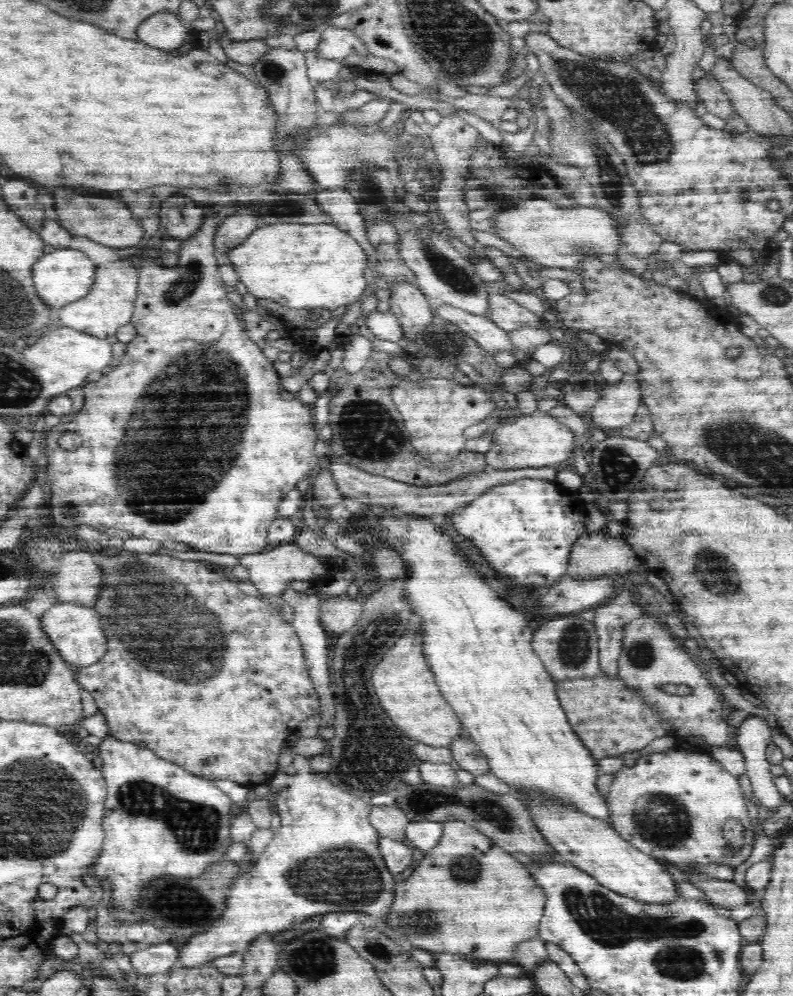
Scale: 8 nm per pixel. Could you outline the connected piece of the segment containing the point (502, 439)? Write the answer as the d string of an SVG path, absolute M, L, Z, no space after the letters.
M536 410L530 414L522 414L508 422L493 428L493 443L486 455L486 463L490 470L516 470L534 466L560 466L562 462L572 466L574 450L574 432L558 421L548 412Z

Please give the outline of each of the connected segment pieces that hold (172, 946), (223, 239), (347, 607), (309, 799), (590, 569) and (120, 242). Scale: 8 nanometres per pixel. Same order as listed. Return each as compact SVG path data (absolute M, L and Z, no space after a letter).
M167 941L135 952L131 955L131 964L139 975L150 976L151 980L155 977L162 980L170 973L171 965L177 956L176 942Z
M236 212L221 222L217 228L215 255L219 264L228 263L228 250L238 246L256 228L256 216L252 212Z
M350 597L346 599L334 598L321 604L320 608L323 629L332 641L342 634L346 634L358 622L362 614L362 604Z
M298 772L286 790L276 796L276 813L280 816L280 826L273 834L255 867L238 876L229 887L224 914L196 938L188 942L180 952L180 962L186 968L204 966L213 959L247 950L258 938L265 934L274 936L278 932L290 930L295 924L302 924L316 914L330 912L330 908L354 908L354 912L370 914L372 918L383 918L391 901L394 900L395 876L388 870L378 847L379 834L370 824L370 811L375 808L367 797L362 798L342 790L327 776L314 772Z
M588 531L581 534L574 542L569 556L568 576L576 580L605 579L624 576L634 570L641 560L635 552L623 542L622 536L612 537L607 531Z
M56 188L56 212L58 222L63 230L74 236L86 236L103 246L116 249L126 249L138 245L144 229L132 218L132 212L124 202L116 202L110 198L88 198L88 196L70 196L66 188Z

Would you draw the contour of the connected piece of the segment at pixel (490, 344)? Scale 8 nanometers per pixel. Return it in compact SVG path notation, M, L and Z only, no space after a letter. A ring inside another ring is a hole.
M443 303L435 311L435 317L450 321L466 334L469 334L477 345L488 354L510 352L507 331L500 329L486 317L470 314L460 308Z

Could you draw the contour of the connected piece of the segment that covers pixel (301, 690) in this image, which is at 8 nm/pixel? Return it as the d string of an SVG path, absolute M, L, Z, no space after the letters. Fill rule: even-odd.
M122 552L122 554L104 558L98 568L101 572L101 585L97 593L100 594L100 598L95 598L93 602L96 604L91 604L91 610L98 614L98 618L102 618L99 620L99 624L104 624L102 632L105 636L106 653L95 664L75 669L76 680L80 683L81 689L88 691L92 697L96 698L99 714L102 714L106 720L111 737L134 744L145 743L144 749L151 750L156 756L173 762L186 772L191 772L196 776L212 780L229 779L238 784L247 785L249 788L269 784L272 776L279 770L280 752L286 746L286 740L289 740L290 734L296 734L300 724L322 708L321 699L309 676L310 672L305 662L306 657L304 657L301 642L291 623L284 621L280 616L279 607L270 607L268 603L264 602L264 599L243 593L238 587L238 582L234 582L234 577L228 574L224 576L214 574L212 570L208 570L206 566L200 564L200 561L196 562L196 560ZM158 596L164 600L164 604L156 602ZM172 678L180 680L180 682L174 682ZM207 758L215 758L215 761L209 765L205 764L204 761Z

